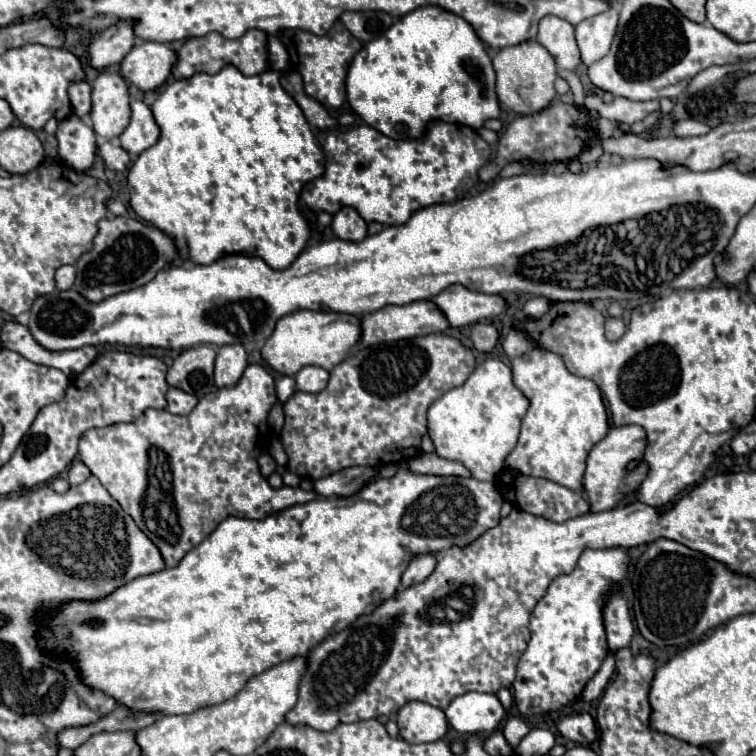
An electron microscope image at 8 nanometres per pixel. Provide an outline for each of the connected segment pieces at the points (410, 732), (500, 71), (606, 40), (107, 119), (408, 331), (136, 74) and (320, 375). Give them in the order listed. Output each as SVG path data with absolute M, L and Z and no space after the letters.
M410 701L400 707L396 723L400 729L400 737L412 745L438 741L446 735L448 729L444 711L422 701Z
M524 41L514 47L504 47L492 59L496 71L496 95L498 101L504 103L508 109L520 115L530 115L542 111L554 97L554 81L556 81L556 63L544 47L536 41Z
M610 7L608 11L584 19L576 25L576 41L580 47L580 59L584 65L592 65L594 61L602 59L616 35L618 27L618 11Z
M100 73L92 85L92 127L96 135L114 139L130 123L128 85L118 73Z
M414 301L408 305L382 307L380 311L368 313L360 319L360 327L362 327L362 337L358 345L370 347L378 343L390 343L390 341L400 341L400 339L410 339L410 337L430 335L430 333L442 333L448 329L448 321L444 319L440 309L432 301Z
M138 41L122 59L120 75L142 91L160 87L176 63L176 53L164 43Z
M304 367L296 373L296 387L306 393L320 393L328 383L328 371L322 367Z

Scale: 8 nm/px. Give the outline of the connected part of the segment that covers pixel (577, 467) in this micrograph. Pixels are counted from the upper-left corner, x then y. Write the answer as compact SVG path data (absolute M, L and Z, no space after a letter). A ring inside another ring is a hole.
M540 347L512 359L512 381L528 397L530 407L522 419L518 443L506 457L506 467L582 491L586 455L608 433L600 389L590 379L572 375L558 355Z

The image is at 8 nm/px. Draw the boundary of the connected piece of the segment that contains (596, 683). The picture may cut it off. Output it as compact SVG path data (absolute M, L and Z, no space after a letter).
M610 653L610 655L604 659L600 671L586 683L586 687L584 687L584 691L582 691L582 699L584 699L584 701L594 701L594 699L598 699L598 697L602 695L604 687L608 685L612 673L614 673L614 657L612 657L612 653Z

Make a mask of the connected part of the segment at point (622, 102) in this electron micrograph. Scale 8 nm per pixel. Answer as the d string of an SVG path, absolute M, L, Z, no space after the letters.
M586 97L586 109L594 109L600 117L606 117L614 125L626 123L632 125L636 121L642 121L648 113L658 109L658 101L630 101L624 97L614 97L610 103L604 103L600 97Z

